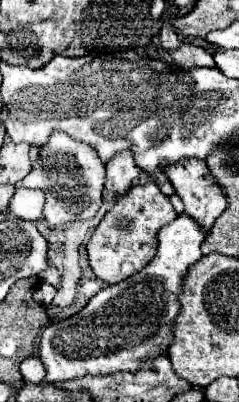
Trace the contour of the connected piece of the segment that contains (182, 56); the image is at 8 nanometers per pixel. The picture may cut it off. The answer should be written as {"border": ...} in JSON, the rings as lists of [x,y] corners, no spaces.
{"border":[[[181,44],[179,50],[173,50],[173,52],[169,52],[169,54],[171,54],[171,58],[173,58],[179,66],[183,66],[183,68],[191,68],[191,66],[215,66],[213,56],[211,56],[207,50],[199,48],[199,46]]]}

